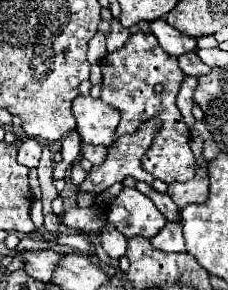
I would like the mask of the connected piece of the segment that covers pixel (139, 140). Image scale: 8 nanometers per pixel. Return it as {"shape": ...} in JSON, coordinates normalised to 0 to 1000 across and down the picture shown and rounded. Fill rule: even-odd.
{"shape":[[[662,407],[662,414],[627,421],[592,462],[548,462],[548,469],[513,476],[513,483],[478,503],[478,524],[469,524],[461,559],[434,566],[434,572],[408,572],[408,579],[390,586],[390,600],[382,600],[382,614],[364,621],[364,634],[346,641],[346,655],[382,655],[382,662],[408,662],[408,669],[434,669],[434,662],[452,662],[461,648],[478,648],[487,634],[531,628],[548,607],[583,607],[592,621],[671,634],[680,614],[671,614],[654,593],[627,586],[618,545],[627,545],[627,531],[645,524],[645,503],[662,503],[680,462],[697,455],[697,434],[706,434],[706,421],[697,421],[689,407]]]}

